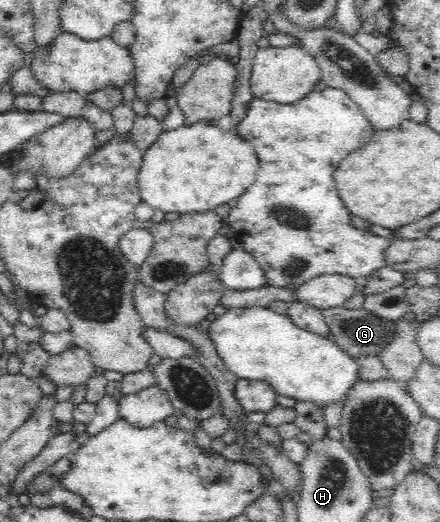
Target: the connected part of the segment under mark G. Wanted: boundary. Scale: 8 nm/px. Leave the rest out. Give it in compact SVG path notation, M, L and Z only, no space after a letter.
M343 305L340 307L321 310L324 319L329 327L329 333L334 335L332 339L346 353L358 358L362 355L376 355L388 345L388 341L394 339L396 333L396 321L385 320L380 316L362 308L347 309Z

